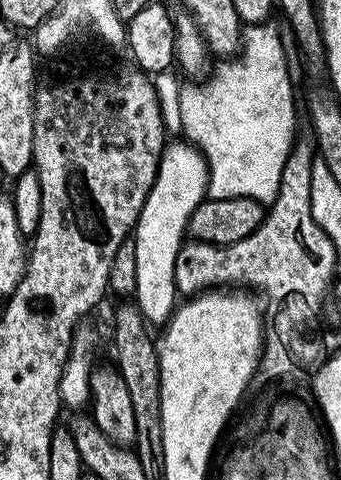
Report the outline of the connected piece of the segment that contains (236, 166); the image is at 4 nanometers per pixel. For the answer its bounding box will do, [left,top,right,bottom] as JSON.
[181,21,298,203]

